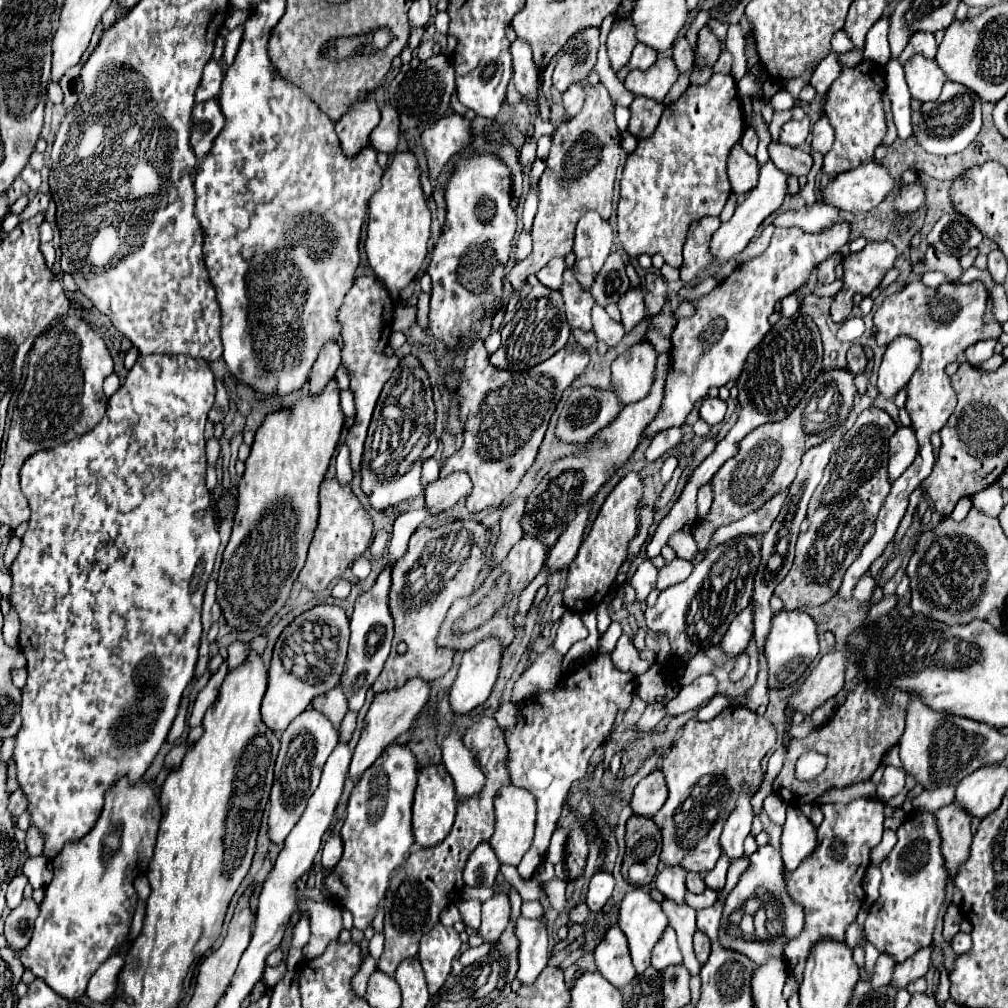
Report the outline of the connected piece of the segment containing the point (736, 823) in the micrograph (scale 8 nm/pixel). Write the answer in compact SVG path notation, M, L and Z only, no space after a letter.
M743 785L743 795L739 799L737 809L729 815L719 845L721 851L727 855L729 863L733 863L735 859L739 859L743 855L743 841L751 831L751 821L753 821L753 809L751 809L751 789L749 785Z

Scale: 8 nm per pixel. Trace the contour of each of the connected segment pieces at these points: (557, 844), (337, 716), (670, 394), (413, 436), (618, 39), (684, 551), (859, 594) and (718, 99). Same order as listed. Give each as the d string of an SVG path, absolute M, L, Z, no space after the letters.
M559 827L559 829L553 833L553 839L551 839L551 845L549 845L549 851L547 851L547 861L559 863L559 861L563 859L565 839L567 839L567 831L565 831L563 827Z
M339 685L335 689L331 689L329 693L313 699L311 705L313 705L313 709L321 711L333 723L333 727L339 727L345 713L347 713L347 699L345 699L343 689Z
M837 217L831 223L831 227L823 229L819 233L807 233L799 227L775 229L769 247L759 257L753 257L753 259L737 265L737 269L727 279L723 279L715 289L711 289L707 295L695 299L695 315L679 319L679 323L673 331L671 351L669 351L671 365L669 365L669 375L665 381L665 395L663 395L661 411L657 413L657 419L653 419L653 423L649 423L649 427L645 427L645 437L653 437L661 429L683 425L689 411L693 409L693 405L699 399L707 397L707 391L711 387L723 387L729 381L735 381L743 369L743 363L745 363L745 357L749 355L749 351L753 347L757 347L757 343L761 343L761 339L771 329L769 315L775 311L775 303L779 299L795 293L799 287L803 287L809 281L811 271L821 261L825 261L831 253L837 253L845 243L849 243L849 233L851 233L849 221L843 217Z
M407 355L385 383L377 401L361 461L361 489L375 511L385 511L405 499L421 497L421 465L437 451L435 405L429 377L417 357Z
M617 19L607 37L607 51L609 51L611 67L615 71L623 69L625 63L629 63L629 55L635 45L637 39L635 39L635 27L631 19Z
M675 531L675 535L673 535L673 551L677 553L677 557L687 559L691 563L699 563L705 557L705 553L701 553L697 549L697 543L695 543L695 539L693 539L693 535L689 531Z
M869 573L861 575L861 579L857 581L857 587L853 587L853 599L859 599L859 601L869 599L871 593L873 593L873 589L875 589L875 585L877 585L875 577L871 577Z
M713 75L705 85L689 85L689 89L669 107L665 107L663 111L663 117L655 129L655 133L647 139L641 139L639 141L639 147L635 149L635 153L631 153L627 157L627 163L625 163L625 169L623 169L623 175L621 175L621 199L619 199L619 205L617 205L617 235L619 235L619 241L625 249L625 253L629 257L639 257L643 253L647 255L661 255L665 259L667 265L671 267L681 267L683 263L683 245L685 245L685 239L687 239L687 231L691 227L693 221L697 219L703 219L703 217L717 217L723 209L723 205L727 203L727 197L731 195L731 183L729 183L729 177L727 177L727 157L729 157L729 151L733 149L733 145L737 141L741 141L741 135L745 131L745 115L743 115L743 107L741 107L741 97L737 93L737 83L731 75Z

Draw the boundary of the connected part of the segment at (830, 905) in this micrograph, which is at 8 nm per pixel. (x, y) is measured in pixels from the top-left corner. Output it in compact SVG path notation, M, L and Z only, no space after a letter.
M855 799L849 805L827 803L821 805L825 815L823 823L817 827L817 849L797 867L795 871L785 871L785 885L791 901L799 903L805 913L803 931L785 943L785 961L789 963L789 973L801 983L805 969L805 959L813 943L821 939L833 939L845 943L845 929L857 919L857 913L865 901L865 891L861 887L863 875L871 863L869 853L881 841L883 835L883 805L873 799Z

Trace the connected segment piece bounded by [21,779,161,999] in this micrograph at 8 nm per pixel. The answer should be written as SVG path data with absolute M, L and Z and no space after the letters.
M121 779L117 781L115 787L107 791L105 807L95 827L83 839L67 843L65 849L53 861L55 875L53 881L45 887L41 911L39 917L35 919L35 931L29 945L21 951L21 961L25 969L33 971L37 979L43 979L61 997L65 999L83 997L93 973L103 965L105 959L113 955L115 947L119 947L127 939L137 905L137 891L133 887L133 881L139 875L147 873L155 847L159 819L161 819L161 807L159 807L159 797L153 791L153 785L147 781L131 785L129 779Z

